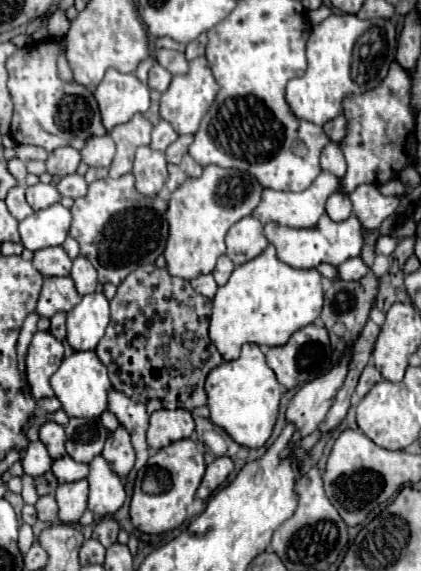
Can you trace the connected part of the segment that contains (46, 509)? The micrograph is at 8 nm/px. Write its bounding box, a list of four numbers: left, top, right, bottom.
[35,495,57,523]

